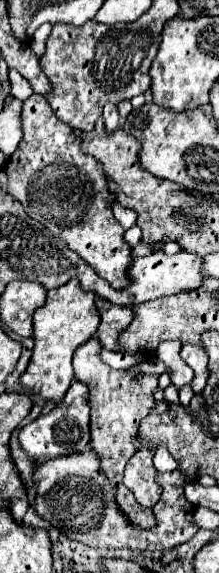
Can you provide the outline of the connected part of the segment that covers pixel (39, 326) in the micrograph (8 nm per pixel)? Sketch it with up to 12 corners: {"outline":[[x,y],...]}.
{"outline":[[77,278],[47,292],[21,382],[61,402],[77,346],[99,326]]}

